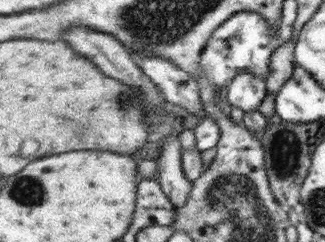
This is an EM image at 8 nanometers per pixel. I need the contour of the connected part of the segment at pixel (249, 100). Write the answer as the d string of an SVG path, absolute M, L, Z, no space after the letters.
M243 71L235 77L227 91L227 101L231 108L239 107L245 112L256 111L268 95L267 80L266 77Z

